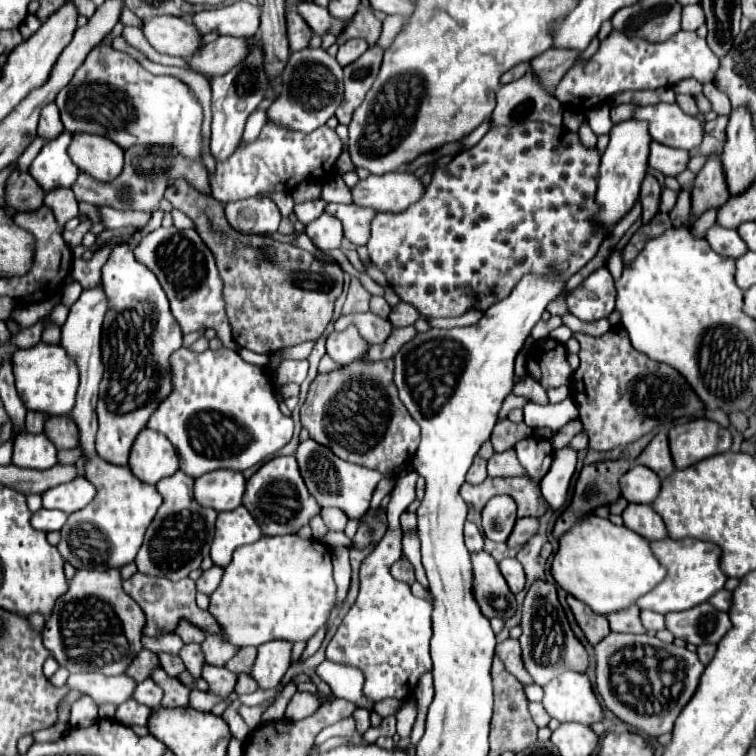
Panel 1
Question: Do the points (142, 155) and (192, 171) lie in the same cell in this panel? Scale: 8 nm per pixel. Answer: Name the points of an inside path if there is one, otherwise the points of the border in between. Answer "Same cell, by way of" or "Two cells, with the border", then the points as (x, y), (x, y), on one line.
Same cell, by way of (165, 163)

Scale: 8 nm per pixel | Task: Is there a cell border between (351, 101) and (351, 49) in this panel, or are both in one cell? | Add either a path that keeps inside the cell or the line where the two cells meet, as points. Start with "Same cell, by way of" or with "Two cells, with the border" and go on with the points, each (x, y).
Two cells, with the border (343, 67), (358, 60), (369, 47)

